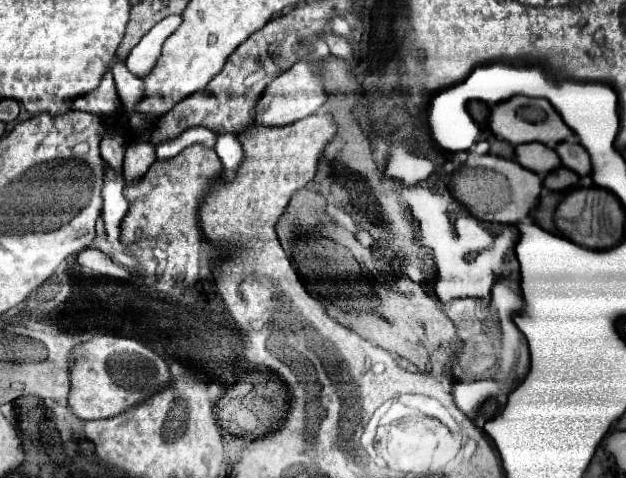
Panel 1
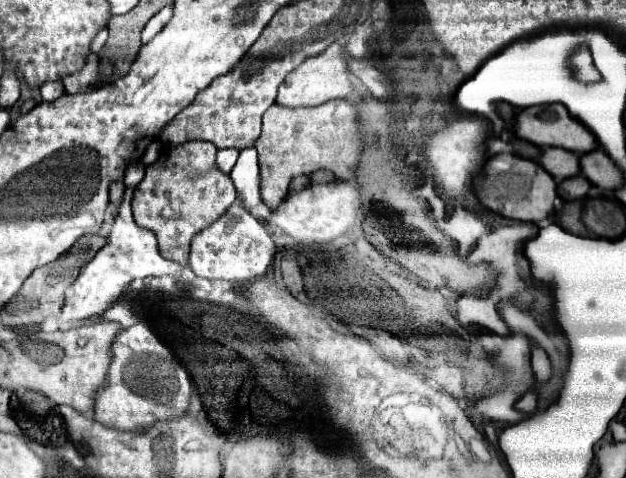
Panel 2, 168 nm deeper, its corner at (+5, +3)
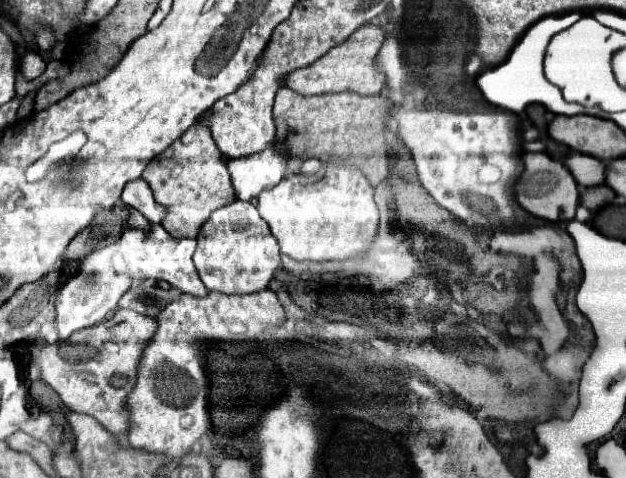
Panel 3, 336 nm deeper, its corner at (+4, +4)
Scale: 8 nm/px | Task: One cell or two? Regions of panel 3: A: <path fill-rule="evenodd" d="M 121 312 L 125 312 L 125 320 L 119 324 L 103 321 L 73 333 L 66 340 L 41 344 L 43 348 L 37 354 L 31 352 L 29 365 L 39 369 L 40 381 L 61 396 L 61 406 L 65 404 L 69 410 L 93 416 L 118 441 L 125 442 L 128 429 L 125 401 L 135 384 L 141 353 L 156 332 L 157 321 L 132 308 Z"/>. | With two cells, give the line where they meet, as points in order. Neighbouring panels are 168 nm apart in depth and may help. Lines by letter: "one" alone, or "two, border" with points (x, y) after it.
A: one

